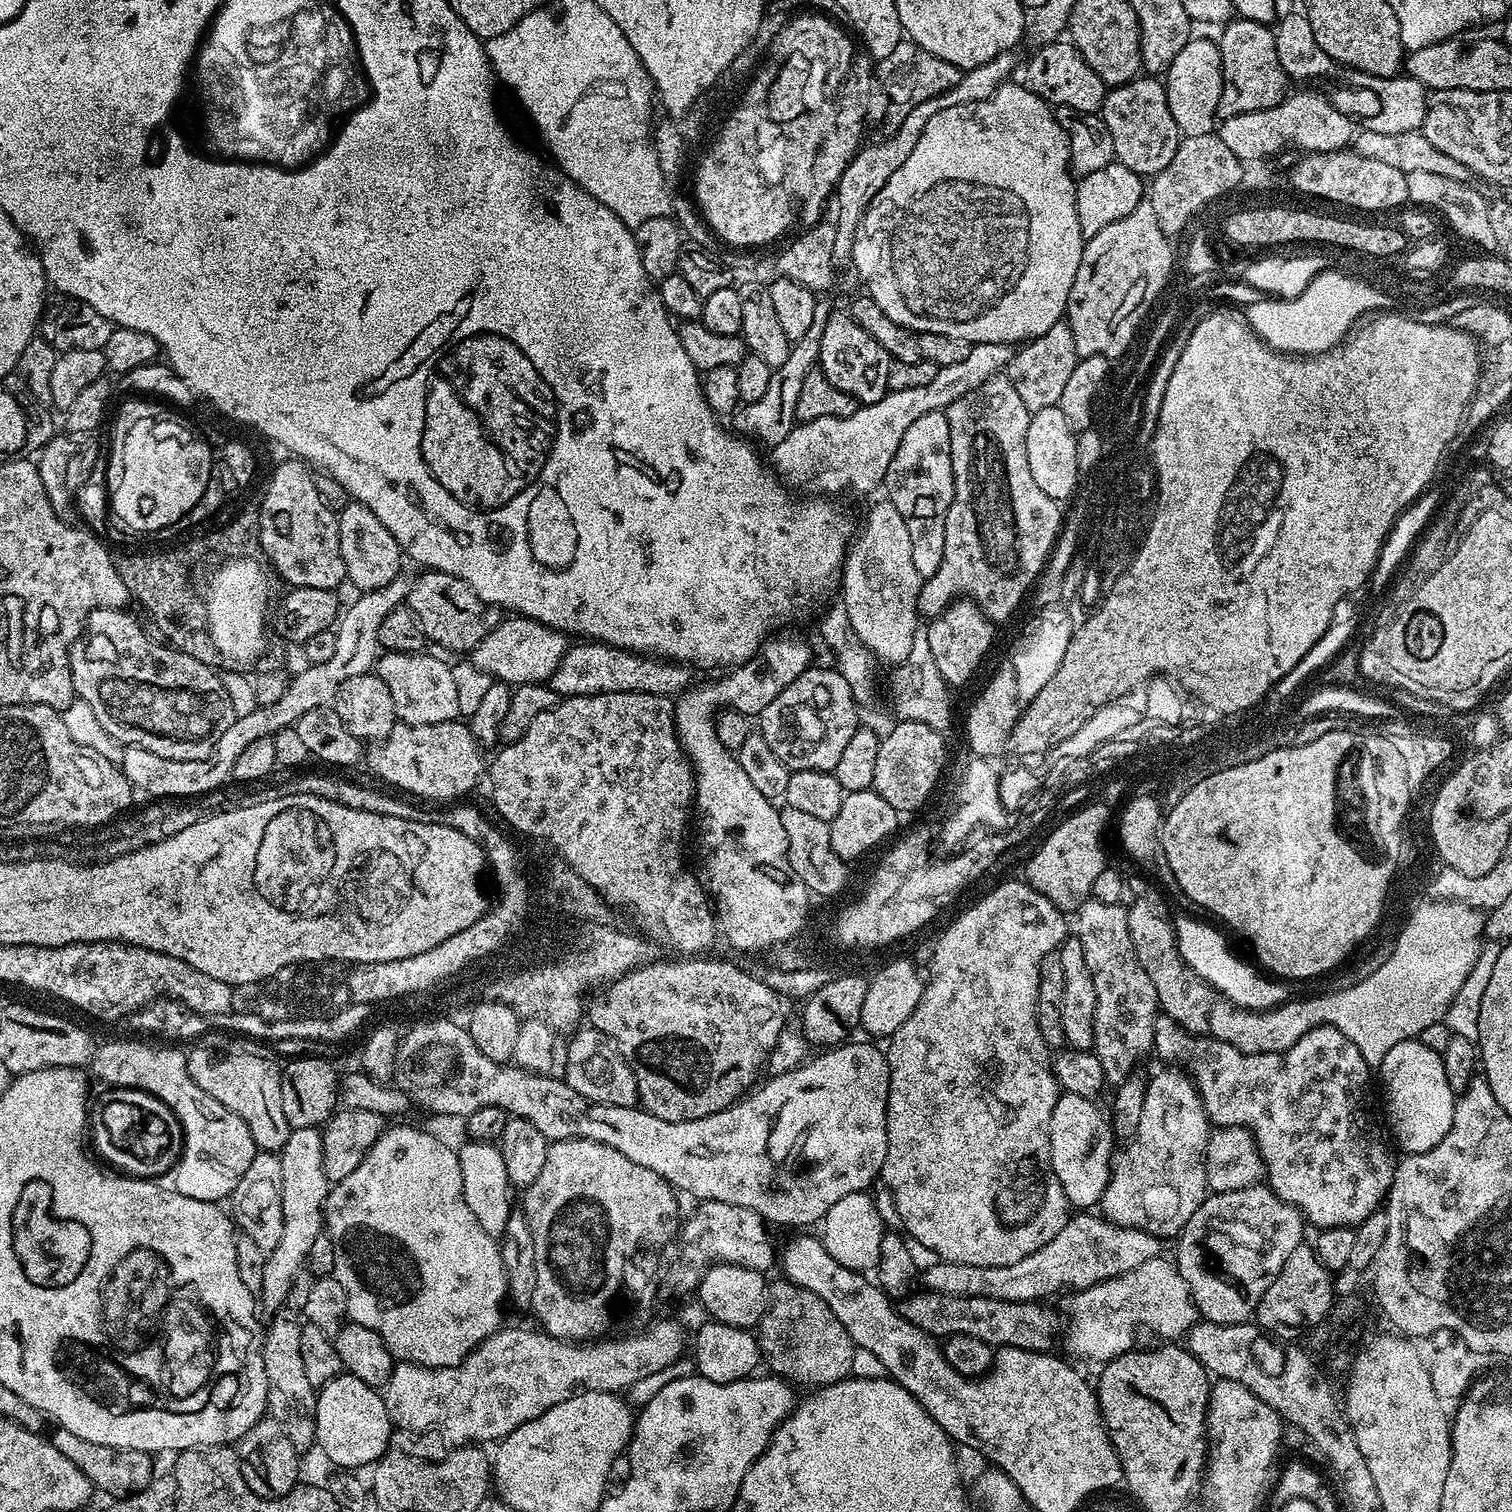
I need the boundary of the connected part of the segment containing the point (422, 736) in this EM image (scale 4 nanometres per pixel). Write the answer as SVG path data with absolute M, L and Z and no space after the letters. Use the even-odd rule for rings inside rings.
M459 719L438 722L437 724L405 724L398 722L394 726L394 730L390 730L388 736L369 748L372 749L369 752L367 749L366 764L368 760L373 774L381 776L386 783L401 788L401 790L396 789L401 793L411 794L413 797L425 796L428 800L448 800L444 802L459 801L461 798L467 797L464 795L479 782L480 776L482 780L486 772L486 756L484 760L482 745L476 740L475 734L471 732L469 725Z

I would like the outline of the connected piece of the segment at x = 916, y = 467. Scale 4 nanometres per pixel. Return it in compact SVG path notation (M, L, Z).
M937 410L930 414L922 414L922 418L914 418L914 422L906 426L906 434L902 434L902 442L898 442L898 450L894 450L894 458L890 458L883 487L888 488L887 499L891 500L894 506L898 506L898 514L902 514L902 519L906 522L914 567L918 569L918 574L921 578L938 574L938 566L942 566L942 558L946 550L946 514L956 493L950 458L950 422L947 411Z

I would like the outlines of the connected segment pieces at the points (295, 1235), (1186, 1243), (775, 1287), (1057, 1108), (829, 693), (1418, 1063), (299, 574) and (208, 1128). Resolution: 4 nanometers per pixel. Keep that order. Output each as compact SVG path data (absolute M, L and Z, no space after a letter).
M293 1128L278 1153L282 1162L282 1238L278 1246L266 1255L266 1271L262 1273L262 1290L258 1293L263 1311L265 1308L271 1314L279 1313L285 1307L294 1274L307 1265L308 1251L310 1246L314 1246L314 1238L324 1232L324 1203L330 1181L324 1173L323 1141L320 1128Z
M1261 1182L1242 1190L1212 1192L1202 1206L1190 1214L1190 1222L1186 1222L1175 1241L1174 1263L1192 1292L1197 1313L1210 1323L1249 1323L1256 1315L1258 1302L1262 1302L1262 1294L1270 1290L1270 1282L1278 1278L1286 1258L1290 1258L1290 1254L1294 1254L1296 1247L1305 1239L1304 1228L1303 1212L1278 1198L1267 1183Z
M783 1278L777 1280L777 1284L773 1283L768 1289L768 1307L764 1309L764 1317L754 1332L763 1363L769 1364L773 1373L779 1374L793 1385L809 1384L807 1387L812 1390L849 1379L854 1372L852 1359L858 1356L858 1349L850 1334L846 1334L842 1322L834 1318L834 1310L830 1310L830 1306L826 1306L826 1302L818 1298L818 1294L797 1284L791 1284Z
M1064 1092L1054 1106L1054 1114L1050 1118L1050 1146L1052 1147L1052 1169L1066 1194L1069 1205L1076 1210L1092 1210L1097 1207L1106 1190L1108 1180L1112 1176L1112 1162L1114 1159L1114 1133L1112 1125L1100 1113L1095 1099L1079 1096L1073 1092Z
M810 666L798 679L790 682L790 686L786 686L782 694L778 694L778 698L774 698L774 702L770 702L758 714L758 731L766 738L766 746L770 746L770 750L774 750L774 754L778 754L780 761L792 772L818 770L835 773L844 748L850 743L850 737L856 733L858 727L858 701L846 679L842 678L842 674L836 671L835 667L816 667Z
M1418 1038L1398 1042L1398 1046L1393 1046L1390 1054L1382 1058L1378 1072L1384 1083L1383 1115L1395 1147L1400 1147L1401 1153L1410 1156L1434 1150L1434 1146L1438 1146L1438 1142L1450 1134L1457 1098L1457 1093L1450 1090L1450 1082L1446 1082L1443 1055L1430 1050Z
M284 458L280 465L272 472L272 477L268 480L268 489L264 492L264 500L259 501L260 506L260 545L264 551L264 555L268 557L269 565L274 569L275 575L276 572L285 580L285 585L294 587L294 588L313 588L314 590L326 590L331 588L333 590L339 589L339 584L342 585L346 580L346 566L342 562L342 546L340 545L340 535L338 534L338 526L340 521L338 519L337 513L330 510L330 506L326 506L326 502L322 502L322 494L318 494L318 486L316 485L316 476L314 475L313 469L309 467L305 461L299 458Z
M130 1038L134 1040L112 1040L109 1044L104 1044L95 1049L94 1055L90 1061L90 1069L92 1068L91 1075L104 1083L104 1086L115 1086L117 1088L138 1088L141 1092L149 1092L151 1096L157 1096L162 1103L176 1115L177 1122L180 1123L180 1131L184 1133L184 1146L182 1149L182 1155L175 1165L174 1177L176 1176L176 1184L174 1183L175 1191L180 1192L183 1196L189 1196L195 1200L210 1200L213 1202L220 1202L224 1199L231 1197L233 1190L238 1186L238 1182L242 1178L242 1174L246 1174L246 1169L250 1167L250 1162L256 1157L257 1146L254 1142L254 1138L250 1134L250 1130L246 1126L246 1122L242 1122L242 1118L238 1118L238 1114L234 1114L230 1110L226 1110L226 1106L222 1106L222 1102L214 1102L214 1098L210 1098L210 1094L206 1094L206 1090L202 1090L202 1086L198 1086L190 1078L188 1073L188 1057L182 1051L179 1052L176 1048L155 1048L152 1044L139 1044L139 1039Z

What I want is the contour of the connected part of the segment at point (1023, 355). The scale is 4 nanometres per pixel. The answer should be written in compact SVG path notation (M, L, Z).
M1067 322L1050 326L1046 334L1035 336L1023 346L1017 347L1012 353L1012 360L1008 363L1006 375L1008 381L1018 390L1022 402L1026 402L1031 413L1043 408L1054 408L1059 405L1062 390L1074 370L1078 357L1074 350L1074 334L1070 334Z

